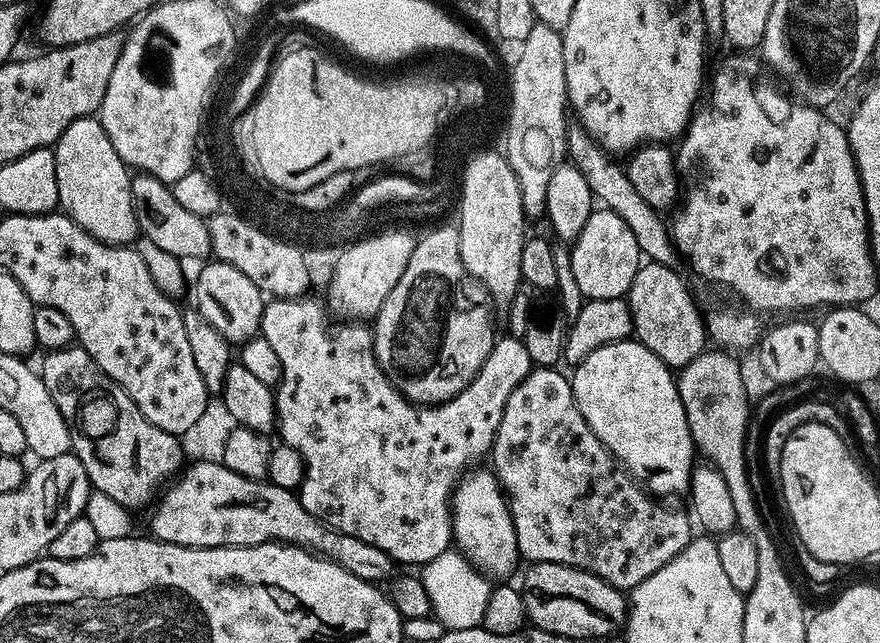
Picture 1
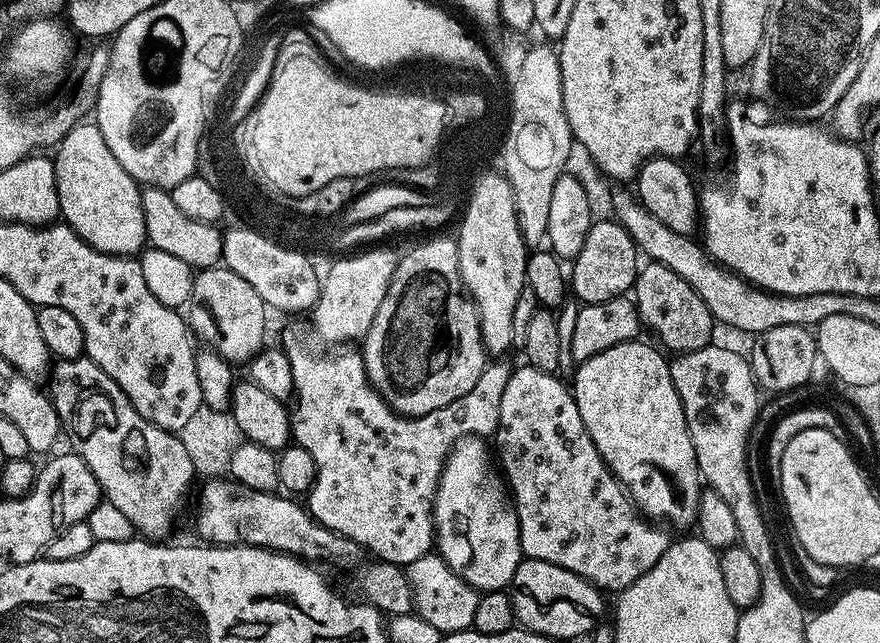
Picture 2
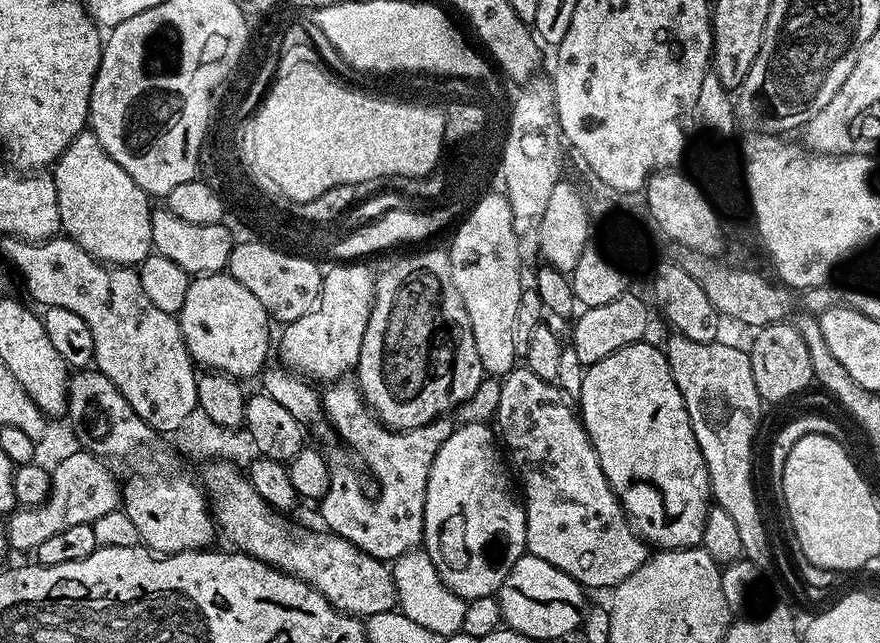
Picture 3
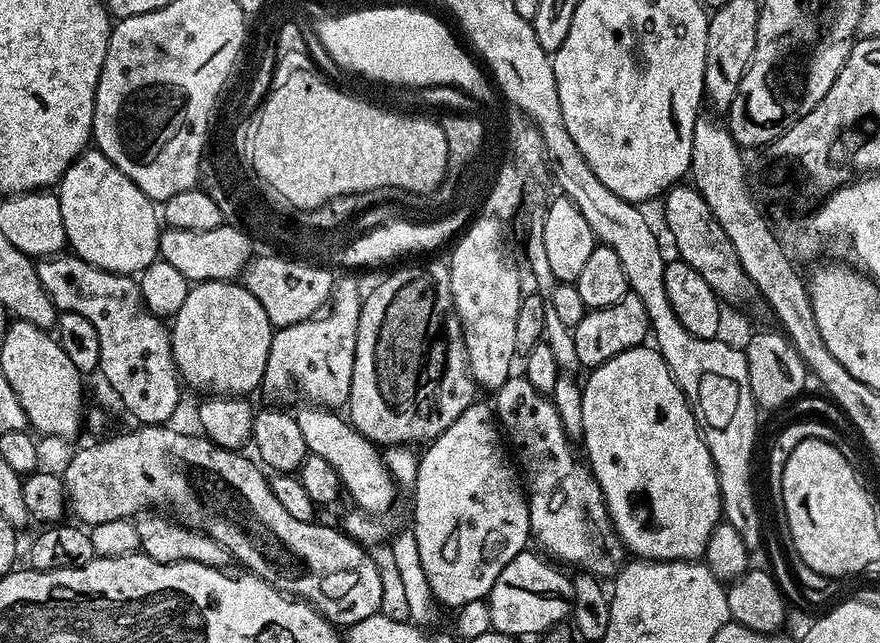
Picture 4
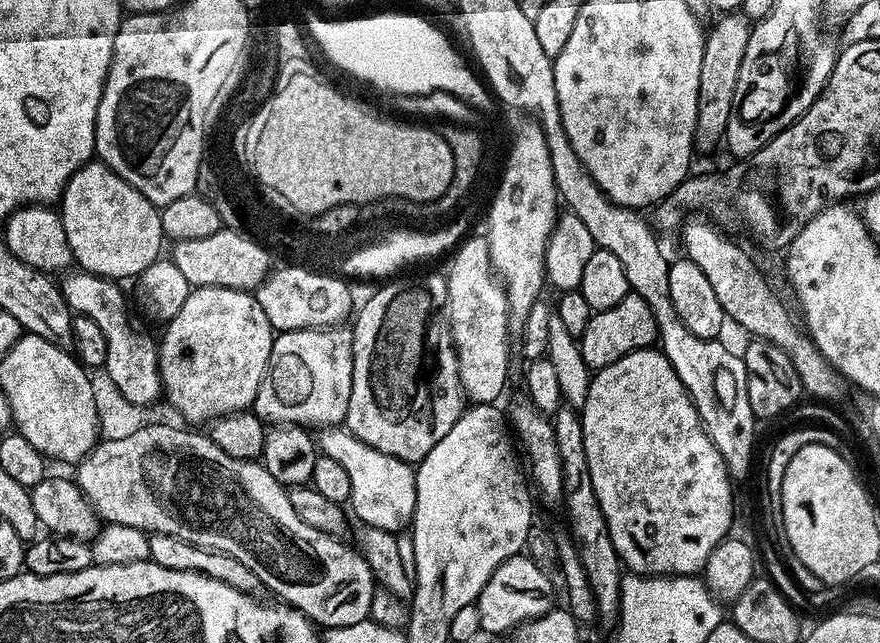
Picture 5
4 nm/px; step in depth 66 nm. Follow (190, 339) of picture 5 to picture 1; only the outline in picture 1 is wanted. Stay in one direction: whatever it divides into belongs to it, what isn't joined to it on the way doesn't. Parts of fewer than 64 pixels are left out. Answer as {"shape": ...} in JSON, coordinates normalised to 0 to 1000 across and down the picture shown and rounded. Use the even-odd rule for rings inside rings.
{"shape":[[[247,403],[236,409],[231,412],[233,417],[223,429],[222,484],[227,485],[230,495],[234,495],[234,501],[239,501],[239,507],[243,507],[243,513],[248,513],[248,519],[252,519],[252,526],[257,526],[260,535],[278,535],[295,515],[295,496],[302,471],[301,456],[289,445],[289,439],[284,439],[275,420]]]}

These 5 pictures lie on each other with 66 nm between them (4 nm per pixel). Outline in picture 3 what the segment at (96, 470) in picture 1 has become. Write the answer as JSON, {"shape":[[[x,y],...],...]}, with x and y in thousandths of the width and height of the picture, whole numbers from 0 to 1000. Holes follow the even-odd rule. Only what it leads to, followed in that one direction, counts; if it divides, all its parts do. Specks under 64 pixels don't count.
{"shape":[[[86,575],[81,580],[77,594],[77,638],[75,653],[82,658],[82,672],[92,698],[118,717],[123,729],[139,750],[139,795],[152,812],[159,832],[159,846],[174,862],[197,865],[203,858],[236,855],[248,840],[244,807],[234,782],[233,767],[226,751],[217,753],[209,742],[209,728],[205,723],[206,705],[190,691],[188,680],[177,672],[139,619],[139,613],[113,575]]]}

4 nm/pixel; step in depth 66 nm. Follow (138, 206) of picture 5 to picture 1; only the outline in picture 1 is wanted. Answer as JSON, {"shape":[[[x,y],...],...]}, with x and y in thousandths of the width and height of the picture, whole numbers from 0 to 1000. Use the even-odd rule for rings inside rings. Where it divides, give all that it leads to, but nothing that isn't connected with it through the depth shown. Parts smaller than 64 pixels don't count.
{"shape":[[[94,180],[80,190],[61,226],[67,322],[93,358],[118,379],[145,383],[155,373],[157,356],[150,313],[150,274],[144,255],[134,246],[130,221],[113,185]]]}

